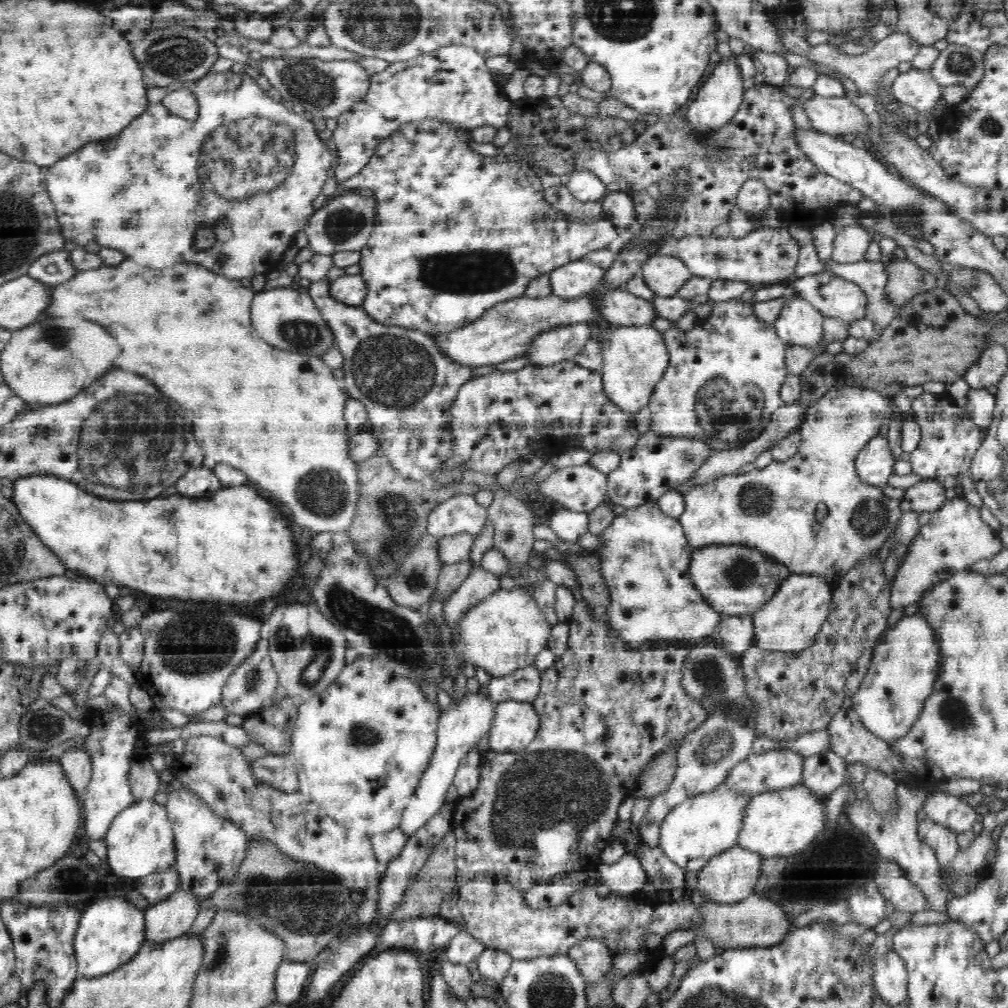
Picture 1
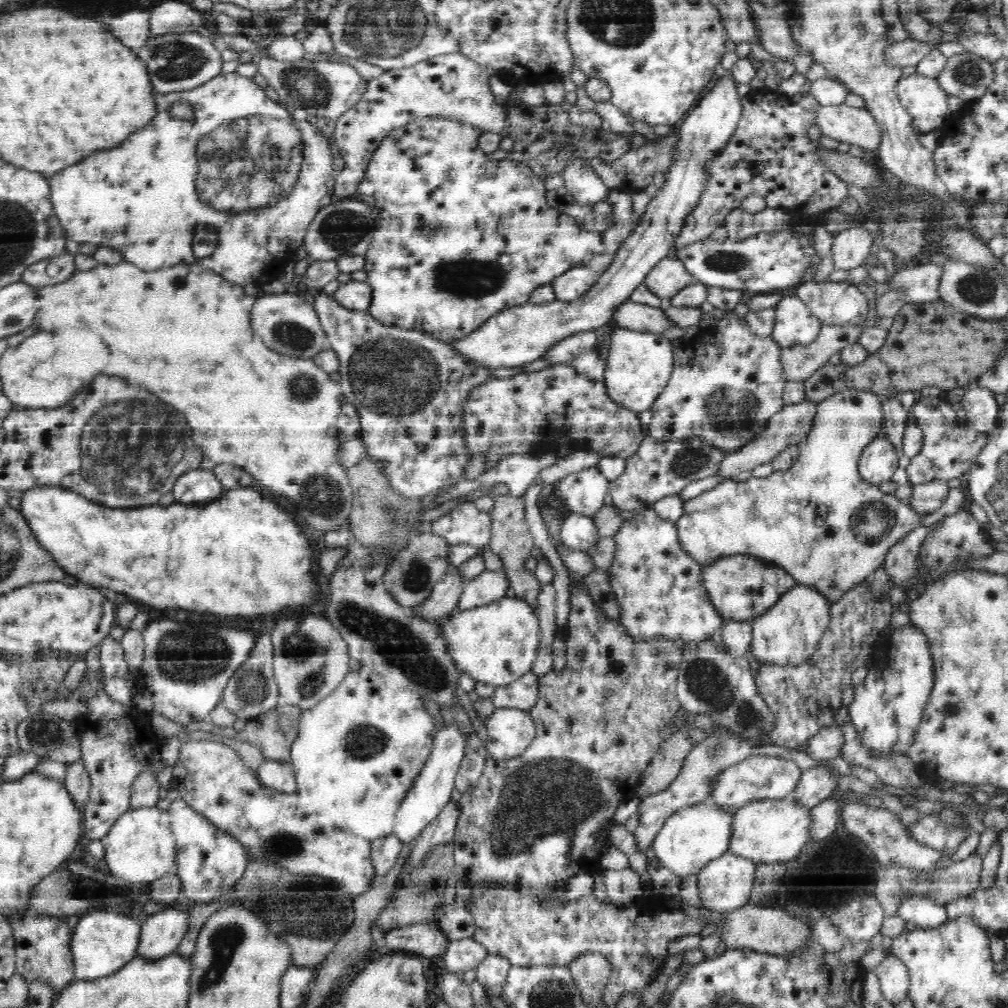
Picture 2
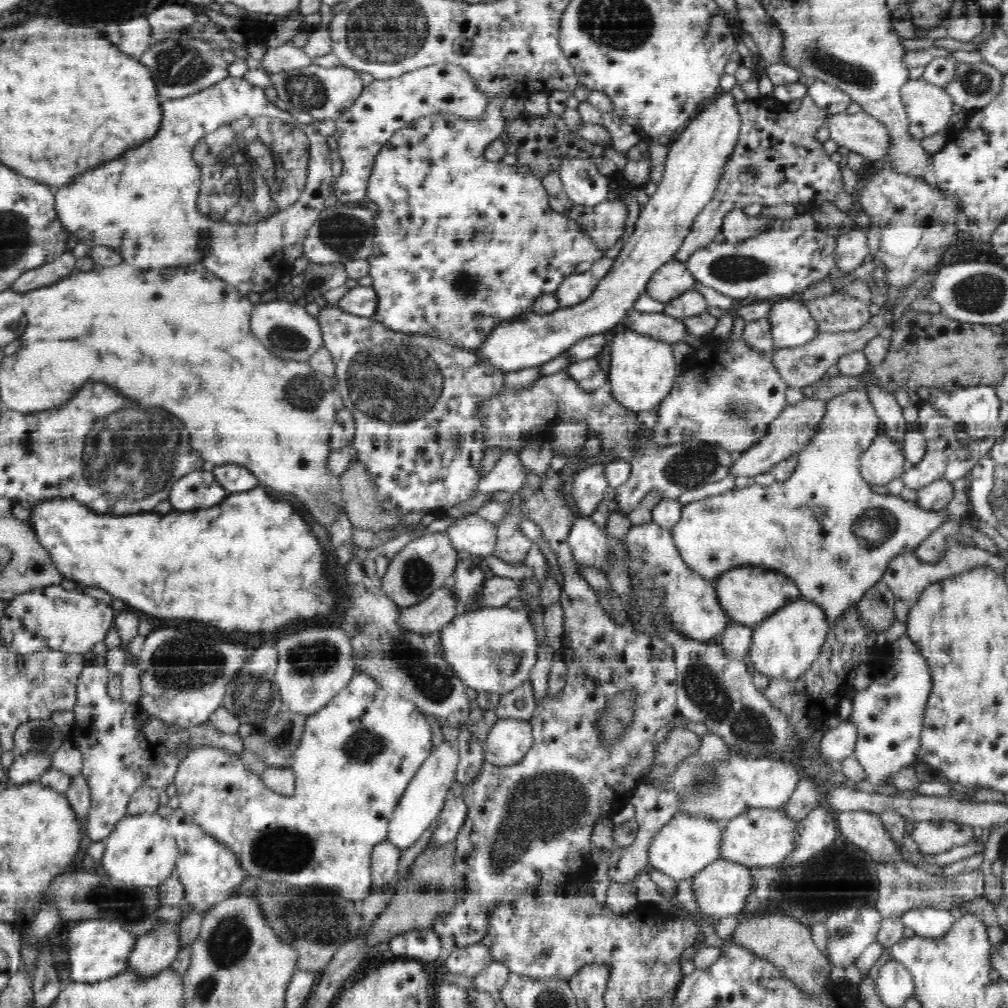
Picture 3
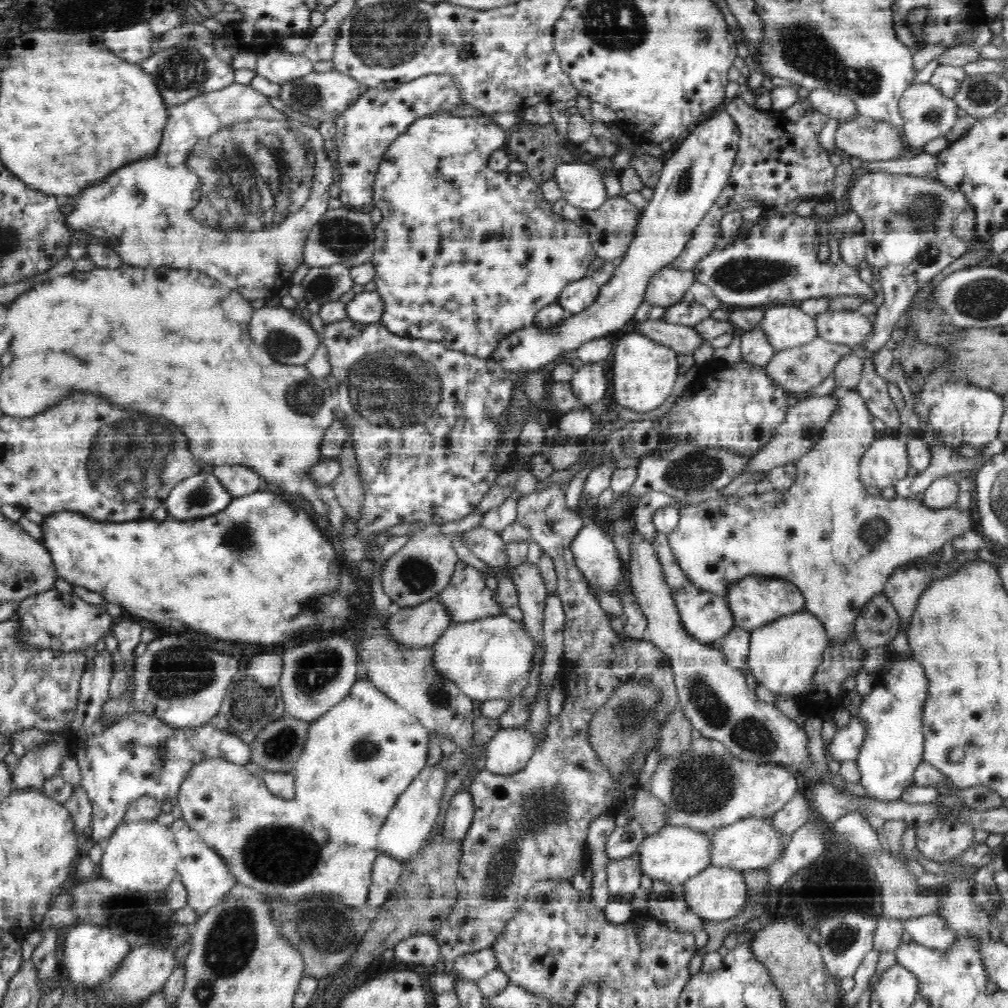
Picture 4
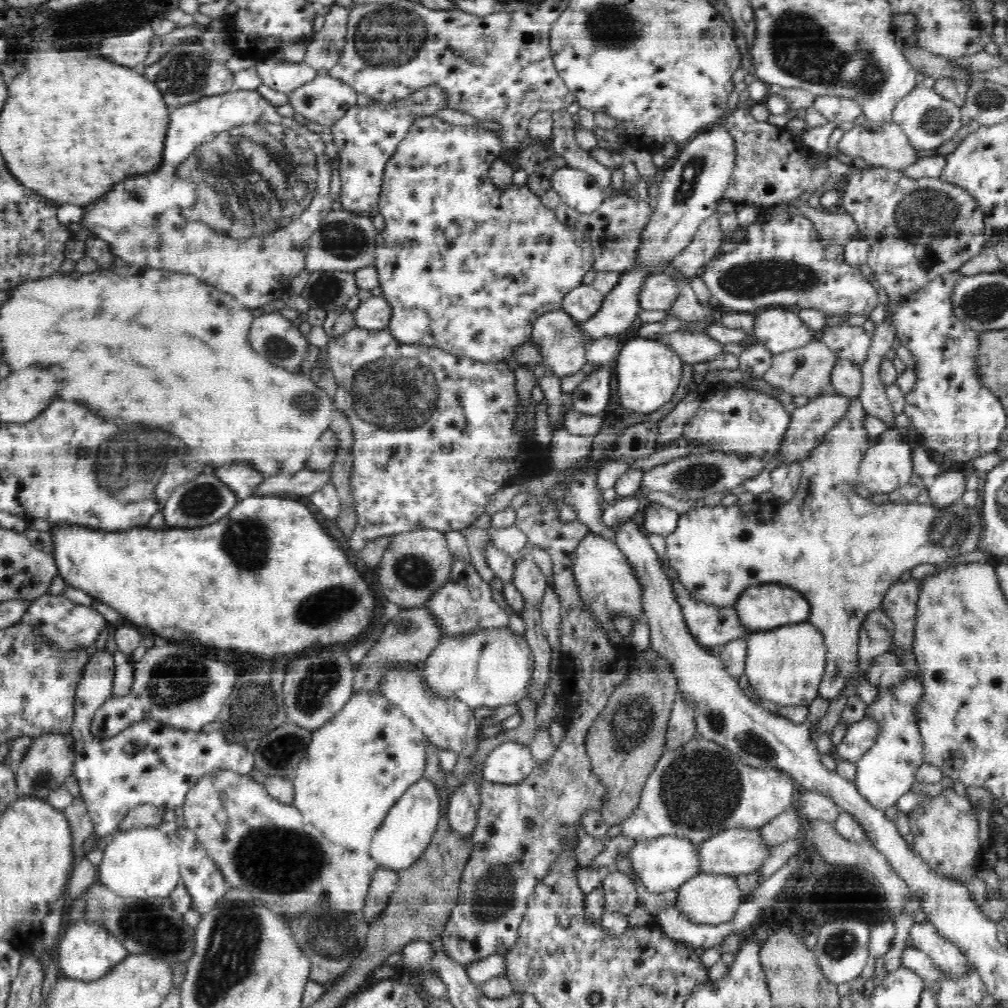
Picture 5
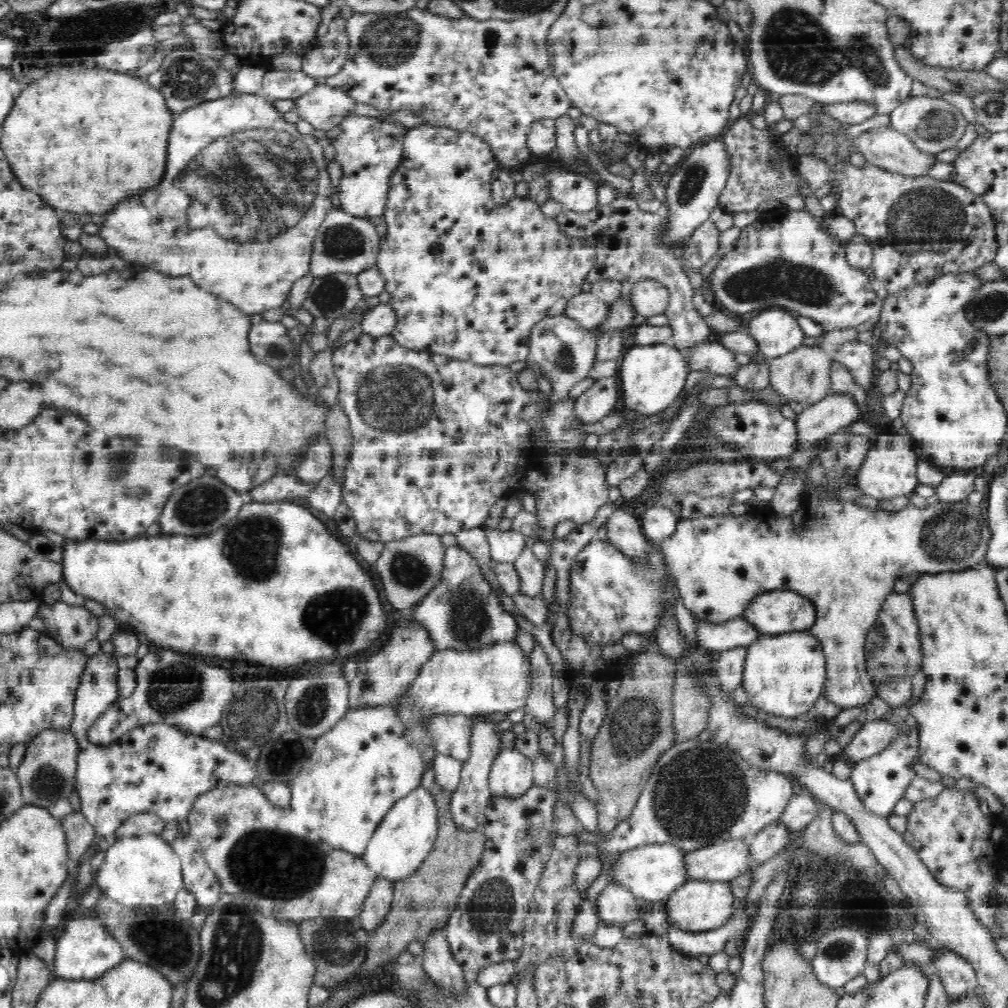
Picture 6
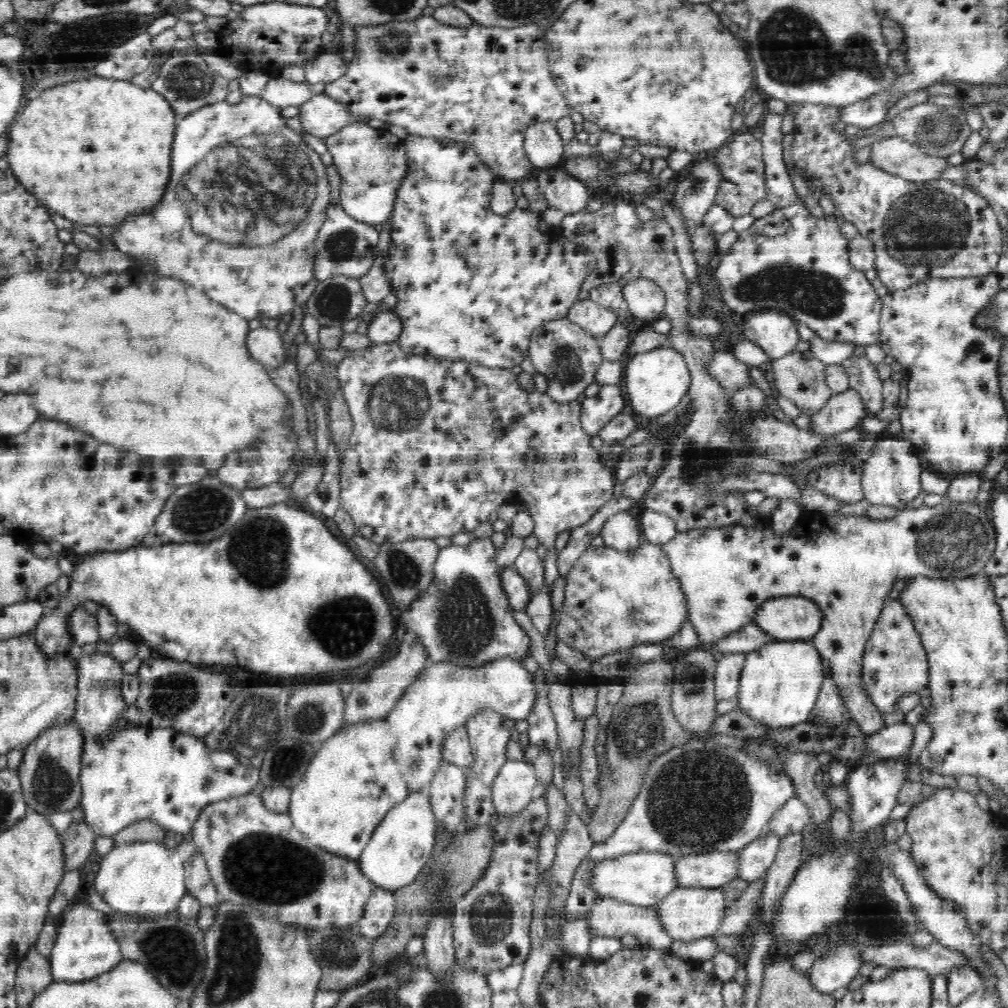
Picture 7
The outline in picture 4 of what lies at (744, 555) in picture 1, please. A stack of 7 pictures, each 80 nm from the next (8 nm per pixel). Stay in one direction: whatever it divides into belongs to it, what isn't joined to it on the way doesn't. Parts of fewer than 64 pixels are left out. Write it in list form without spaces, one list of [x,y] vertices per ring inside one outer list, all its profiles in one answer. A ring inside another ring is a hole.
[[[784,579],[742,580],[728,592],[728,606],[731,608],[735,626],[738,629],[753,631],[765,624],[776,622],[780,617],[805,610],[806,600],[794,584]]]

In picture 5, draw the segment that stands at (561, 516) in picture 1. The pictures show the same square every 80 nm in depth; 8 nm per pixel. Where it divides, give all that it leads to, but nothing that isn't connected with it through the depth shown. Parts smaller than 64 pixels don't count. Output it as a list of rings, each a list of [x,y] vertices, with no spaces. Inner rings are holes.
[[[590,531],[590,534],[575,548],[572,572],[584,610],[586,612],[592,610],[592,614],[602,626],[610,622],[612,612],[622,612],[632,620],[642,618],[645,588],[638,580],[638,573],[634,571],[634,567],[626,562],[626,556],[622,554],[616,542],[611,542]]]

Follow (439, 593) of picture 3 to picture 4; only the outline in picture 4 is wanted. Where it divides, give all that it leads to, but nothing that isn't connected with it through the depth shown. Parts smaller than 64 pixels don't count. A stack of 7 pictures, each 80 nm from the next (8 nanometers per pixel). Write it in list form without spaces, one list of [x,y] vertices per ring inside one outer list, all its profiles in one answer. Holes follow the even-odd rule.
[[[435,597],[413,607],[401,607],[388,619],[388,629],[400,647],[413,649],[433,646],[450,623],[448,611]]]

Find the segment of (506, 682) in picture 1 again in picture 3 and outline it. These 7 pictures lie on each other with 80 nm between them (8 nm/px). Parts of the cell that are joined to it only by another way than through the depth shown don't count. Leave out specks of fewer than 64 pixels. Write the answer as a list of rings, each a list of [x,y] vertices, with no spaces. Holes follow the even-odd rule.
[[[529,679],[511,692],[501,694],[495,709],[498,717],[512,717],[512,719],[522,719],[522,721],[529,722],[536,714],[536,707],[534,687]]]

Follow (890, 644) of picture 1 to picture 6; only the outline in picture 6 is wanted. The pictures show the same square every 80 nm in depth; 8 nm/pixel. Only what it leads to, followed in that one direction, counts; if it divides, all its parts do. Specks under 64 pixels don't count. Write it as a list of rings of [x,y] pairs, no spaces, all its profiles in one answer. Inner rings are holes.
[[[894,706],[889,708],[885,716],[886,721],[898,727],[898,738],[895,738],[881,753],[871,756],[869,759],[852,763],[849,778],[860,802],[864,803],[864,810],[882,818],[892,815],[896,802],[904,798],[906,788],[910,786],[916,776],[914,762],[919,758],[919,724],[914,720],[908,706]]]

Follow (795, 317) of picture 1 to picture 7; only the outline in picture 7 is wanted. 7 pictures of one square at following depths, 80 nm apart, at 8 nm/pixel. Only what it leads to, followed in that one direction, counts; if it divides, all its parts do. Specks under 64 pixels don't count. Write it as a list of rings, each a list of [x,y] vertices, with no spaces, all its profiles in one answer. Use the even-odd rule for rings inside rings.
[[[764,311],[752,315],[745,324],[746,338],[760,345],[772,359],[779,359],[796,350],[800,336],[797,323],[780,311]]]

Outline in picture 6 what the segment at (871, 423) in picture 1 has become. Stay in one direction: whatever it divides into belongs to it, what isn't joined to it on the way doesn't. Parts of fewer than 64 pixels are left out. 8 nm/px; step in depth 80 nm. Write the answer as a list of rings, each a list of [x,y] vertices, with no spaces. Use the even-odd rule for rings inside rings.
[[[850,425],[843,426],[834,434],[829,434],[824,440],[824,450],[816,454],[816,458],[812,458],[812,462],[808,462],[806,468],[806,478],[808,482],[816,489],[816,492],[800,503],[794,516],[776,516],[771,511],[757,512],[754,508],[749,508],[744,516],[706,516],[706,518],[694,518],[694,520],[682,520],[676,528],[673,536],[664,539],[660,542],[661,552],[663,552],[665,562],[671,576],[675,578],[676,585],[680,591],[682,602],[692,616],[696,615],[697,622],[708,623],[726,623],[732,619],[743,618],[745,606],[754,600],[754,596],[762,594],[762,592],[770,590],[786,590],[804,596],[810,600],[816,609],[815,623],[811,626],[810,633],[814,638],[820,641],[820,646],[824,651],[826,659],[826,678],[823,692],[830,702],[843,708],[852,708],[852,706],[866,706],[866,702],[876,694],[872,680],[868,674],[864,674],[867,664],[865,658],[864,638],[868,628],[876,622],[882,605],[887,600],[887,597],[893,592],[894,585],[901,576],[932,576],[938,575],[941,572],[964,571],[967,568],[978,568],[984,565],[985,556],[987,554],[987,544],[991,540],[991,529],[988,527],[988,512],[985,508],[970,505],[967,500],[958,502],[930,502],[925,508],[919,508],[914,505],[908,505],[898,512],[885,512],[884,510],[871,510],[869,507],[861,506],[856,502],[842,502],[840,500],[823,500],[825,497],[819,494],[818,489],[824,489],[826,492],[836,492],[848,486],[857,477],[859,469],[862,467],[866,456],[871,449],[871,439],[867,436],[859,436],[851,434],[848,429]]]

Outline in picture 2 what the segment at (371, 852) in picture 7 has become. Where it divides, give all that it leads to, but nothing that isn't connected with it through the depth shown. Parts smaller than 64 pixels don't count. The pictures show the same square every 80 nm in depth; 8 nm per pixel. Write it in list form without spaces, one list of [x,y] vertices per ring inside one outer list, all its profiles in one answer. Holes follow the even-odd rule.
[[[455,721],[449,723],[443,724],[435,735],[428,760],[422,766],[420,774],[416,776],[414,784],[409,788],[408,794],[404,796],[396,812],[392,834],[396,835],[402,844],[413,841],[440,814],[444,806],[450,802],[450,794],[454,792],[455,776],[466,754],[468,735],[463,734],[463,730]]]

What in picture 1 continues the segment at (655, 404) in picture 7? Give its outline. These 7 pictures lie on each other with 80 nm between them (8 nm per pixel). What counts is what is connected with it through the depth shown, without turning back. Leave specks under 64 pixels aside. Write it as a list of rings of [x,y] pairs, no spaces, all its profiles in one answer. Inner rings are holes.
[[[622,326],[612,332],[604,342],[604,368],[601,375],[603,391],[615,406],[626,413],[636,413],[646,407],[656,386],[662,380],[669,364],[670,355],[663,334],[652,326]]]

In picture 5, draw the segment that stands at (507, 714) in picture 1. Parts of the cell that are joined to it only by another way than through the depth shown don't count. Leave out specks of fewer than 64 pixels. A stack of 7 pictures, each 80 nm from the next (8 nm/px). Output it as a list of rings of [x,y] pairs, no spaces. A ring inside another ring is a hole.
[[[516,740],[498,744],[484,761],[484,779],[499,786],[518,786],[528,780],[535,767],[530,747]]]

